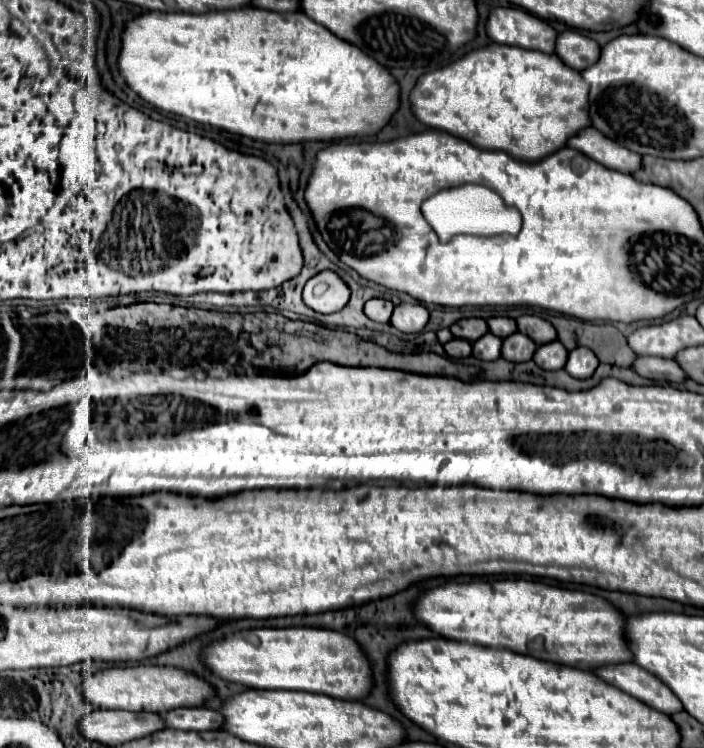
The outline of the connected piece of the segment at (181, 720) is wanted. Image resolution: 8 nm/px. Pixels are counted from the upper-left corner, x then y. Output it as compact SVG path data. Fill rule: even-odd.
M175 708L159 716L165 722L165 728L175 728L175 730L203 732L203 730L215 730L221 724L221 714L205 708Z

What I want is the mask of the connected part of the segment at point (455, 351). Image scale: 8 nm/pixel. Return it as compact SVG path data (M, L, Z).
M453 338L451 342L445 344L445 352L451 358L467 358L467 356L471 356L471 342L461 340L461 338Z

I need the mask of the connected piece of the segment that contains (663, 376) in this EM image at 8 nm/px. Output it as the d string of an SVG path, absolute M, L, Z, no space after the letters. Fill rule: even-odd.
M637 356L633 360L633 370L651 380L665 380L665 382L681 382L685 380L685 372L677 366L675 360L667 358L657 358L657 356Z

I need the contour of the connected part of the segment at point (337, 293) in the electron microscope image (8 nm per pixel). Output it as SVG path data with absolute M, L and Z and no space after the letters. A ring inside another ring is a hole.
M325 270L305 284L303 302L319 314L333 314L349 302L349 294L347 284L335 272Z

